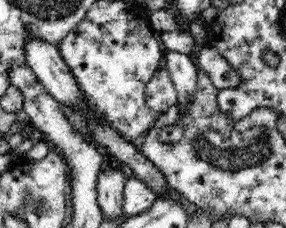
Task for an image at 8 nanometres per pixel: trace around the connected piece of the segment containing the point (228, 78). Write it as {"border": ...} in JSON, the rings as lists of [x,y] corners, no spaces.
{"border":[[[204,47],[197,55],[196,67],[201,69],[219,90],[239,84],[238,70],[230,66],[216,48]]]}

